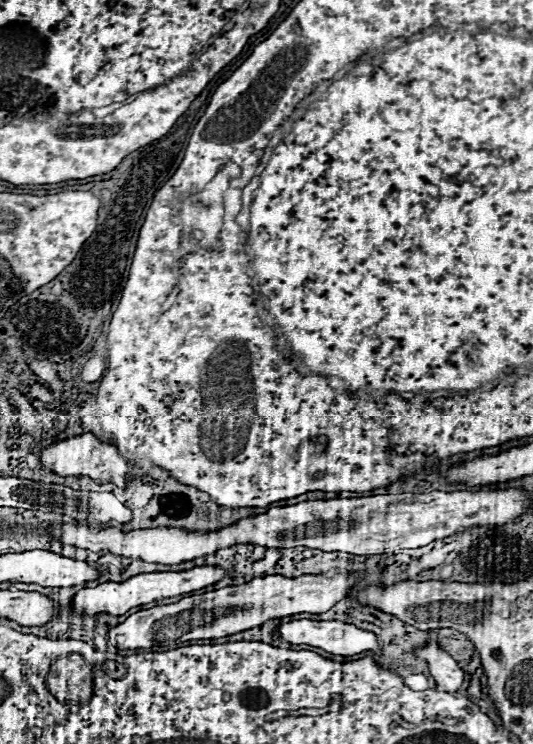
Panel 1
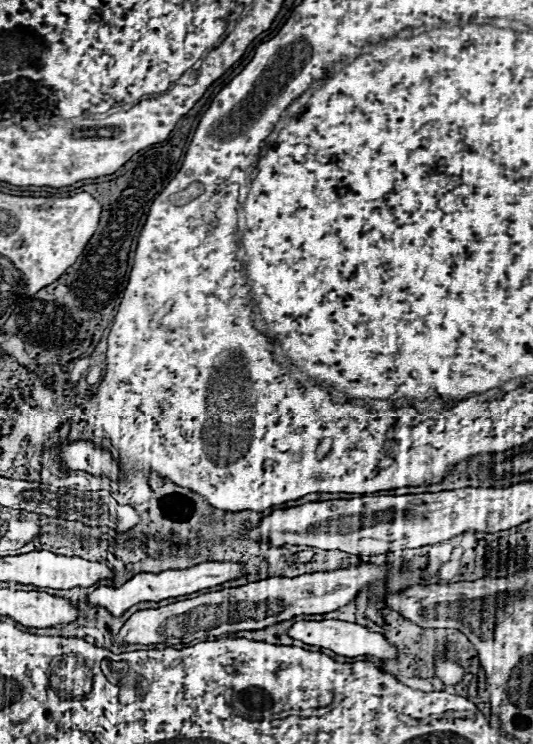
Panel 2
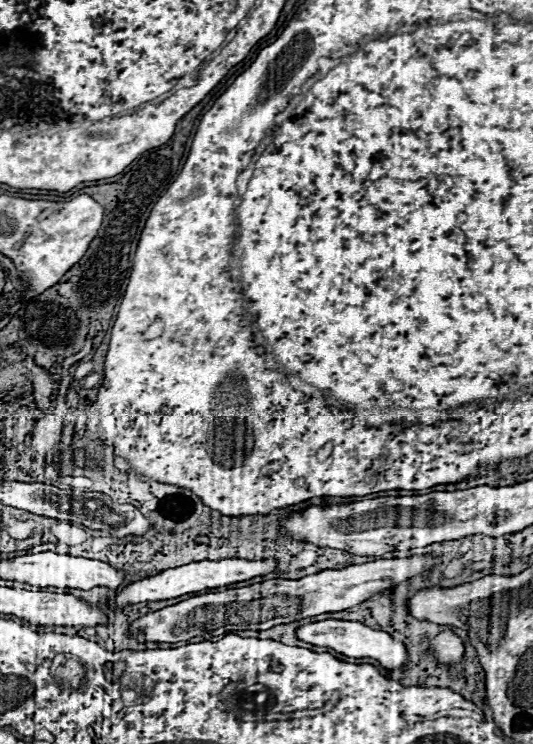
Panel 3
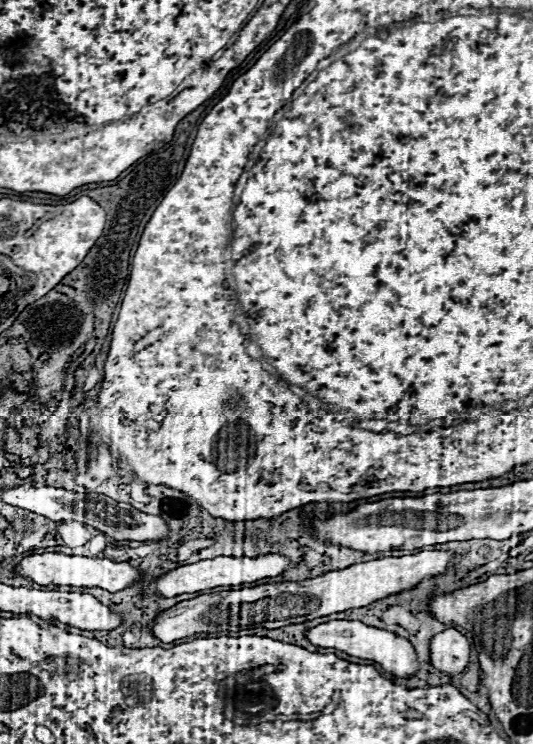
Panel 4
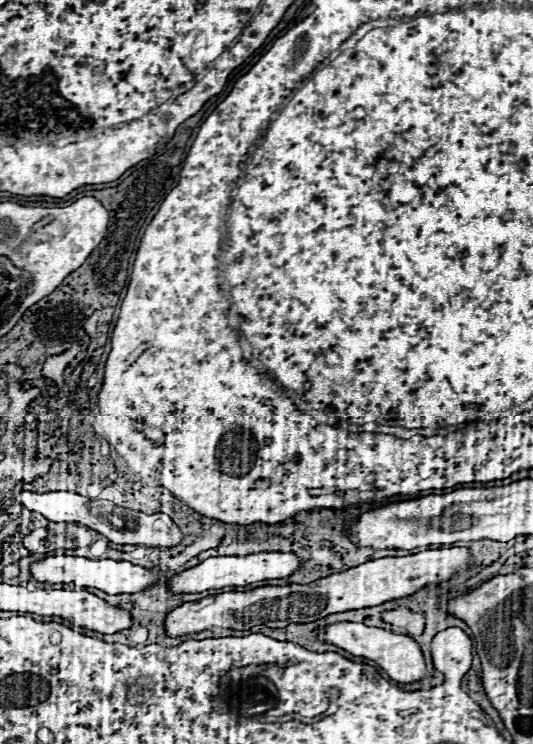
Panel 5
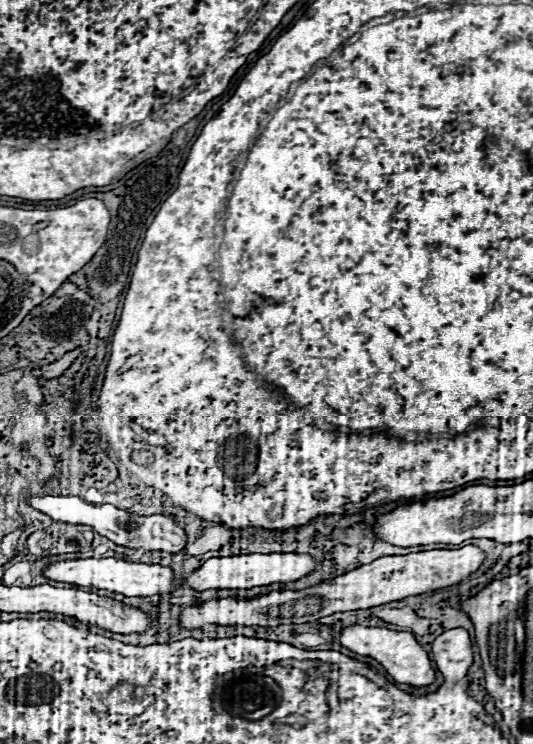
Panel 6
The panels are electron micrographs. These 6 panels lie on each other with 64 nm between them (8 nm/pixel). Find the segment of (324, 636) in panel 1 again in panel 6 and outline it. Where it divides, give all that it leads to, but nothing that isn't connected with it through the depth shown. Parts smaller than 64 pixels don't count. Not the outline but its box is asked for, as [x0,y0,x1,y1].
[334,624,434,686]

